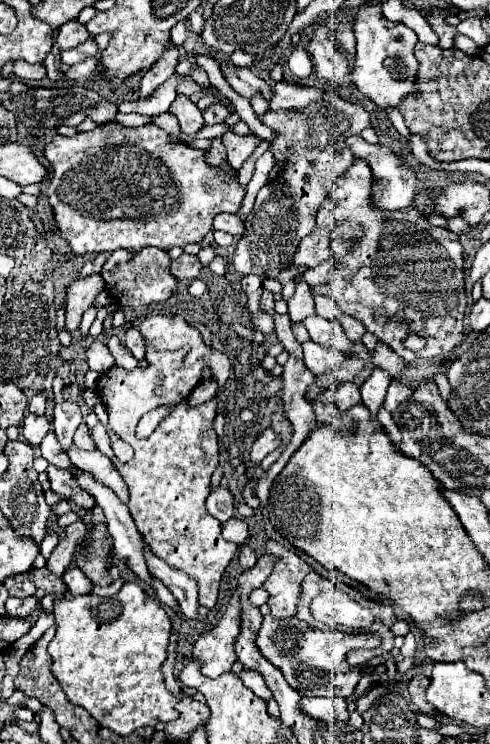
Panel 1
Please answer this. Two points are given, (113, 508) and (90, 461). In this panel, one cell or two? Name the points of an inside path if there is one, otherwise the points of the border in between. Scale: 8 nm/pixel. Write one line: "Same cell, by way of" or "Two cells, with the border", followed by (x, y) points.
Two cells, with the border (83, 471), (93, 474), (98, 482), (102, 482), (104, 486), (111, 488), (116, 493), (116, 496), (119, 496), (122, 504), (127, 504)

